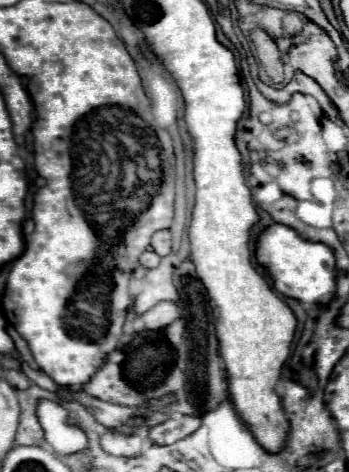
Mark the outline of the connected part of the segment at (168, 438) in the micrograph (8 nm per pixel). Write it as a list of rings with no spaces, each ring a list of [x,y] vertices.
[[[176,415],[170,417],[154,427],[148,429],[148,437],[154,445],[172,445],[192,431],[196,431],[200,425],[200,417],[188,417],[188,415]]]

